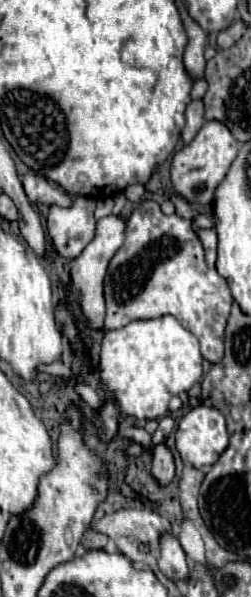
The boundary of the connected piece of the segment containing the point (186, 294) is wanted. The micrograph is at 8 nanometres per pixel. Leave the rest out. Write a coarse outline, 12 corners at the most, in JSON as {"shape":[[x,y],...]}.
{"shape":[[138,204],[104,278],[106,328],[174,316],[224,356],[232,294],[192,220]]}

